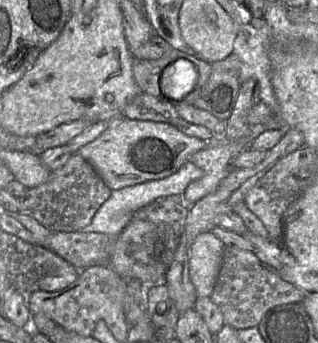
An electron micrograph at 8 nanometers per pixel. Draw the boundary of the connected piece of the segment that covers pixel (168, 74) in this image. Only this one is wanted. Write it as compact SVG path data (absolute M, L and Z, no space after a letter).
M180 58L168 65L161 73L160 87L168 100L182 100L188 93L181 91L187 81L192 81L193 90L197 83L198 71L194 64Z

